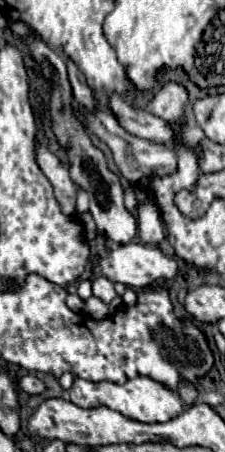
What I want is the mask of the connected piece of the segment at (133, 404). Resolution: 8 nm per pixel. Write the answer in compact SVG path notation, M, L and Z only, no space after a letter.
M135 377L123 385L117 385L111 381L93 383L87 379L75 379L73 387L69 389L69 395L71 395L71 403L75 403L77 407L87 409L87 407L105 405L105 407L119 411L121 415L141 421L141 423L165 423L183 413L183 401L179 399L179 393L165 387L163 383L153 381L151 377Z

